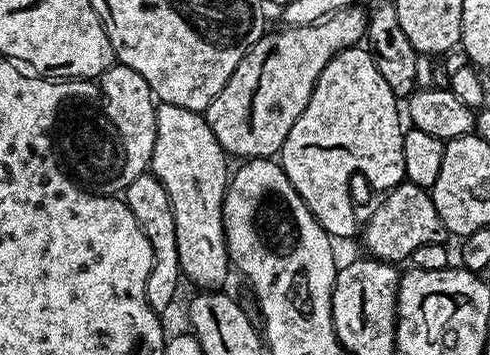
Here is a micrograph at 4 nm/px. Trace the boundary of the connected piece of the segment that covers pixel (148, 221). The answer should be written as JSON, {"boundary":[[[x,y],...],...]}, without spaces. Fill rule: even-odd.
{"boundary":[[[150,172],[137,176],[137,180],[133,180],[133,184],[127,186],[125,201],[133,212],[133,216],[137,216],[137,220],[153,248],[153,268],[149,272],[147,281],[147,303],[156,312],[160,312],[168,307],[169,300],[173,299],[173,296],[180,293],[181,290],[181,286],[179,286],[181,275],[177,260],[177,228],[173,224],[173,208],[169,204],[169,196],[165,192],[165,188]]]}

